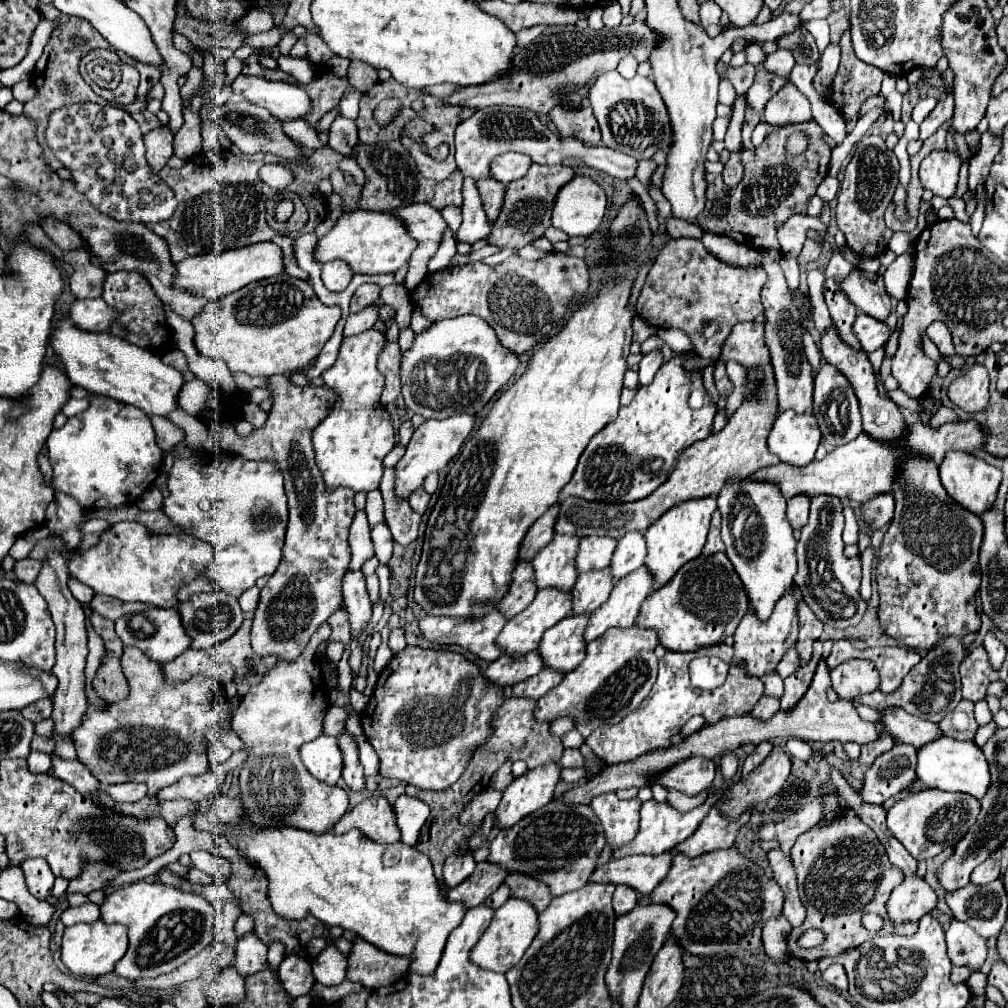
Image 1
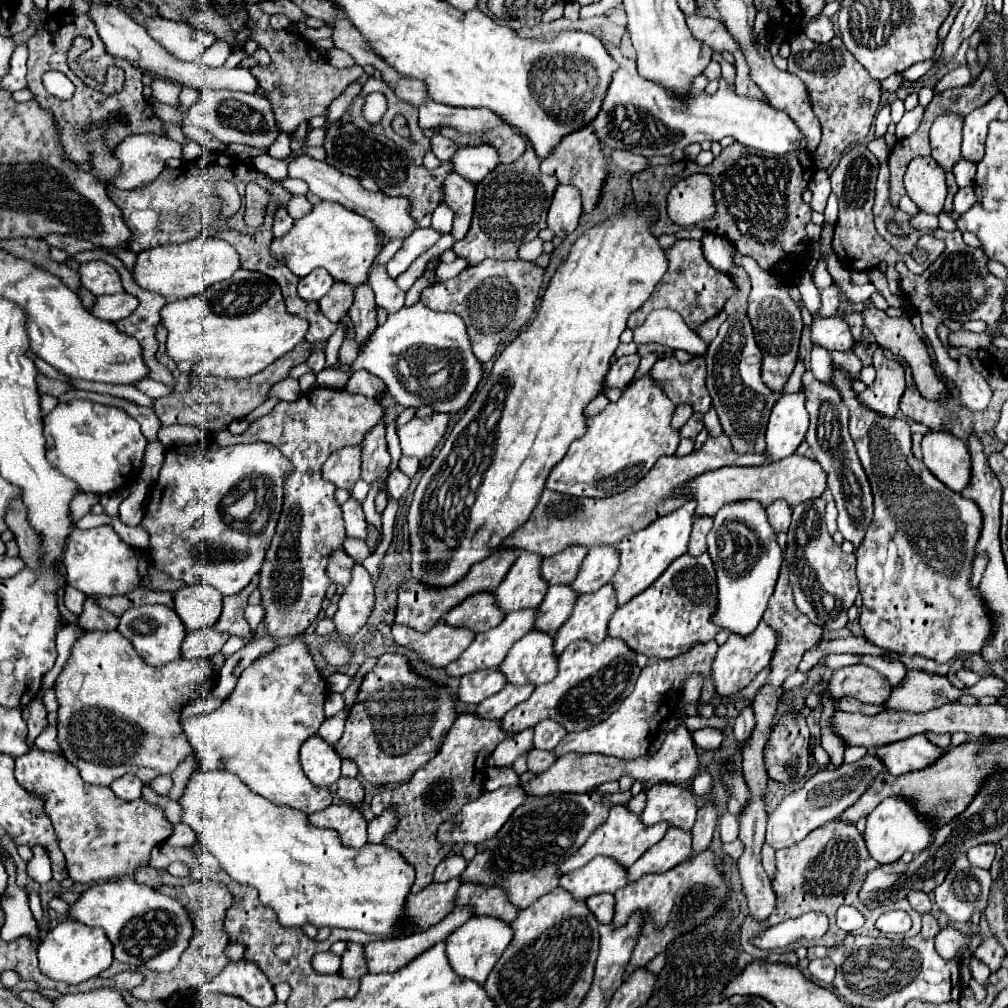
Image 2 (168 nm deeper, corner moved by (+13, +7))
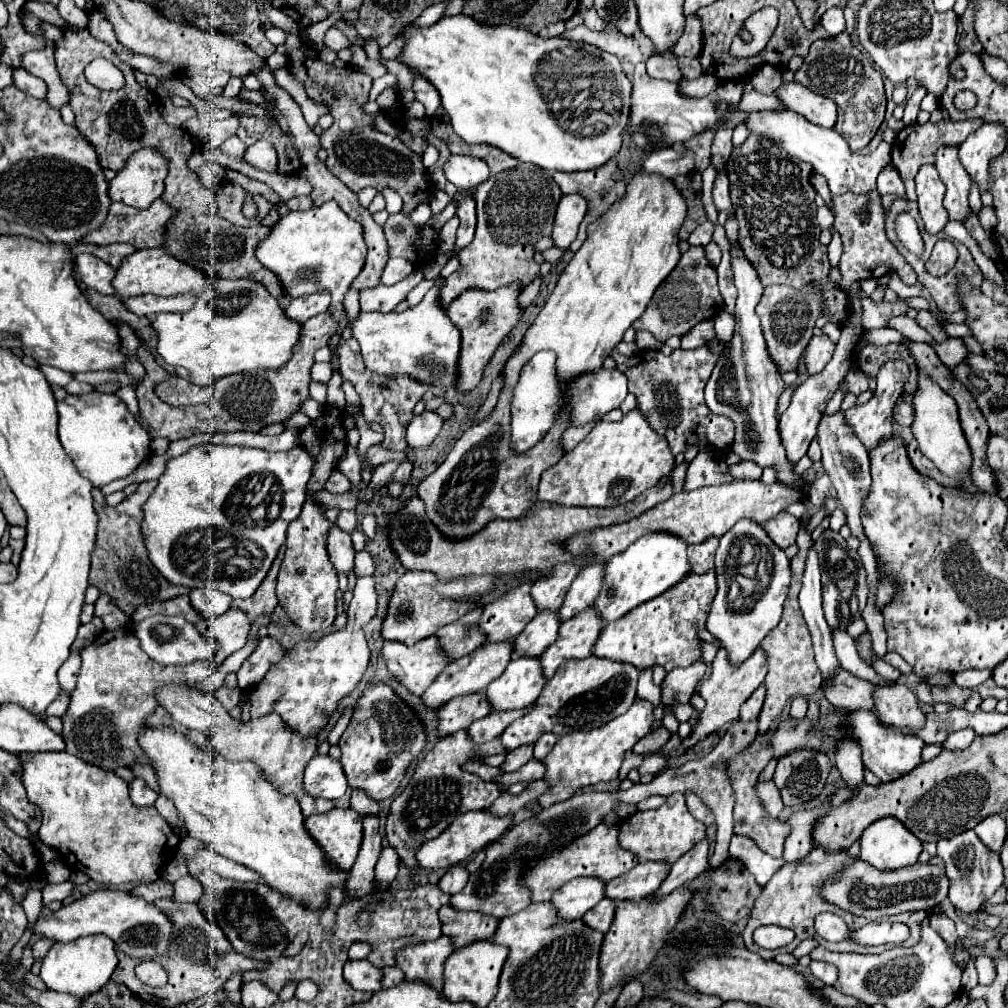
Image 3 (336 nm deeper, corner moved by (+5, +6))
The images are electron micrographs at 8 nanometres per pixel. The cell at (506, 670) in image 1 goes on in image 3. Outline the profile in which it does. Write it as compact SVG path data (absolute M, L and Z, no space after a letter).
M471 694L471 696L457 696L449 700L439 710L439 734L449 736L461 728L469 728L473 720L479 720L491 712L491 704L485 694Z

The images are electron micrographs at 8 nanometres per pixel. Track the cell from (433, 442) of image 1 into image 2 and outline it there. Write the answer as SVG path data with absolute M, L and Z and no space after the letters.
M433 413L431 417L425 417L425 419L413 417L409 423L397 427L403 455L411 455L417 459L429 457L435 445L445 435L447 423L449 423L447 413Z

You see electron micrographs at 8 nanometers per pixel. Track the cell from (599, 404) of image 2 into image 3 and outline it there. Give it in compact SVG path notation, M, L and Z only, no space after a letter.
M601 418L599 420L595 420L595 422L589 422L589 424L585 424L583 428L569 428L569 430L565 430L565 436L563 436L563 448L565 450L573 450L587 434L589 434L589 430L595 426L595 424L599 424L601 422Z

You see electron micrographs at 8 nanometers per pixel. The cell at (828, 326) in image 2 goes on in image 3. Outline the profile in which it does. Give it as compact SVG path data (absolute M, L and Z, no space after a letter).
M827 334L813 336L805 350L805 362L807 362L809 374L821 372L833 358L833 350L835 350L835 344L831 342L831 338Z

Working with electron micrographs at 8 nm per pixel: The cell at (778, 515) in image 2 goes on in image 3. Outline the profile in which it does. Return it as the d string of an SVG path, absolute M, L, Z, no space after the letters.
M779 512L775 518L767 520L763 524L763 528L779 548L787 548L787 546L795 544L795 536L797 536L797 530L799 530L799 520L795 516L791 516L789 512Z

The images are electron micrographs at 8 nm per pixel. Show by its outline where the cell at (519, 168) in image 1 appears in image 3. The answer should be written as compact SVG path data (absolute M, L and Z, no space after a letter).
M451 156L445 164L445 176L451 184L461 190L477 188L481 182L489 178L489 166L483 158L475 156Z

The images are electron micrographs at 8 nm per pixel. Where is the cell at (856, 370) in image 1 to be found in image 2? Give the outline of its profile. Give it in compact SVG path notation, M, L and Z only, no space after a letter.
M835 369L835 387L839 389L845 405L851 411L851 419L849 419L849 431L851 437L855 441L861 465L867 473L867 479L871 483L871 491L873 491L873 521L865 533L865 539L861 543L861 547L857 549L857 579L859 579L859 587L861 587L861 595L863 595L863 611L859 617L859 623L865 631L865 639L877 647L883 647L887 651L893 651L897 655L921 655L927 659L933 659L937 663L949 663L955 657L973 657L977 653L983 651L985 643L993 637L993 619L989 619L989 611L985 611L985 601L981 599L981 595L977 595L977 587L973 587L971 581L971 567L973 567L973 559L975 559L975 545L977 539L981 535L981 509L977 507L977 503L973 503L971 499L961 497L959 493L947 489L941 481L937 481L937 477L933 473L929 473L929 469L923 465L923 461L915 459L911 453L911 431L905 419L889 419L883 415L877 415L875 411L863 407L857 401L857 395L851 391L851 381L845 377L843 371Z

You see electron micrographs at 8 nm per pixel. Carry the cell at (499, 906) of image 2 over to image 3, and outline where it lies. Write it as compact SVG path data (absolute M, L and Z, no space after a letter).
M445 904L439 910L439 918L443 924L443 934L453 936L455 948L461 948L475 940L493 938L497 924L499 924L499 918L495 918L495 916L481 914L481 912L455 910L449 904Z

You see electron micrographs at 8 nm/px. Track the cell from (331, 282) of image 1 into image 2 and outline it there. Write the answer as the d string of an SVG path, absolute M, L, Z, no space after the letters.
M315 269L307 277L303 277L297 285L297 295L305 301L319 301L333 285L333 277L325 273L325 269Z

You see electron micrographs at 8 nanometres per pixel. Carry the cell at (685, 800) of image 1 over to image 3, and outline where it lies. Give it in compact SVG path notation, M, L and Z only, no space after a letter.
M675 792L665 800L665 804L657 810L645 810L645 812L635 812L627 820L621 822L621 836L619 844L625 850L631 850L639 856L641 862L645 860L665 860L665 862L675 862L679 856L683 856L693 844L697 844L705 836L705 824L697 822L687 806L685 806L685 796Z

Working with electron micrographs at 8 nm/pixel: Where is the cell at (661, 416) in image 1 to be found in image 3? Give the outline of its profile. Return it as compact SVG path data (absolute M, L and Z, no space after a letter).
M633 408L619 422L599 422L567 456L541 474L539 500L565 506L611 508L631 502L643 490L669 476L675 456L665 436L657 434L643 412Z

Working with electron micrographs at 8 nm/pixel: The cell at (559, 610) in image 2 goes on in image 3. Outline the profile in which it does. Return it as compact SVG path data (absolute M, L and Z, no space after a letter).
M541 610L525 626L525 630L519 636L515 636L515 640L513 640L515 652L517 654L527 654L527 656L535 656L535 654L539 656L539 654L543 654L543 650L549 648L557 640L559 626L561 626L559 612Z

